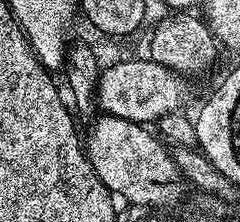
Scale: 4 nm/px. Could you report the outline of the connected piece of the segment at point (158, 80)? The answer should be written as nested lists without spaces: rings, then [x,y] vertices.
[[[146,59],[146,61],[117,61],[114,65],[109,65],[100,70],[97,74],[97,92],[95,94],[95,105],[98,110],[102,114],[108,115],[110,117],[118,117],[119,119],[127,119],[128,121],[133,121],[137,125],[144,125],[148,126],[150,124],[149,121],[152,123],[157,123],[161,118],[167,116],[168,113],[176,113],[178,110],[182,108],[180,106],[184,103],[185,100],[189,97],[189,85],[190,83],[184,76],[181,76],[180,73],[176,73],[175,70],[169,70],[167,67],[163,67],[158,61],[152,59]]]

